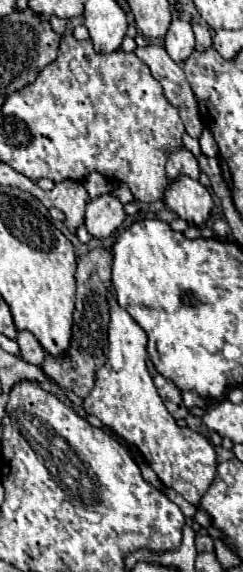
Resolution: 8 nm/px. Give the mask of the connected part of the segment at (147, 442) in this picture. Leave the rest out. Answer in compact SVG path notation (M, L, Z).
M110 294L110 324L108 324L108 360L106 370L96 372L92 392L84 398L84 410L102 420L112 432L136 446L144 460L152 466L166 488L182 494L190 504L198 506L200 498L216 476L214 446L198 432L180 428L166 410L156 386L146 370L146 332L132 320L132 316Z

